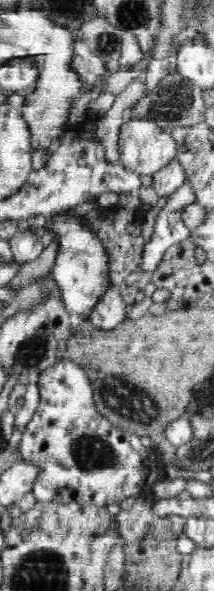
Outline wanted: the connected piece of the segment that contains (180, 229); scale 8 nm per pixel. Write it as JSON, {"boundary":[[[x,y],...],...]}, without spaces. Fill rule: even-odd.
{"boundary":[[[186,177],[184,183],[157,213],[153,233],[150,240],[145,243],[145,252],[139,269],[143,272],[153,272],[159,266],[167,248],[184,242],[191,235],[181,216],[185,212],[185,206],[195,203],[196,200],[197,193],[191,183],[191,177]]]}

